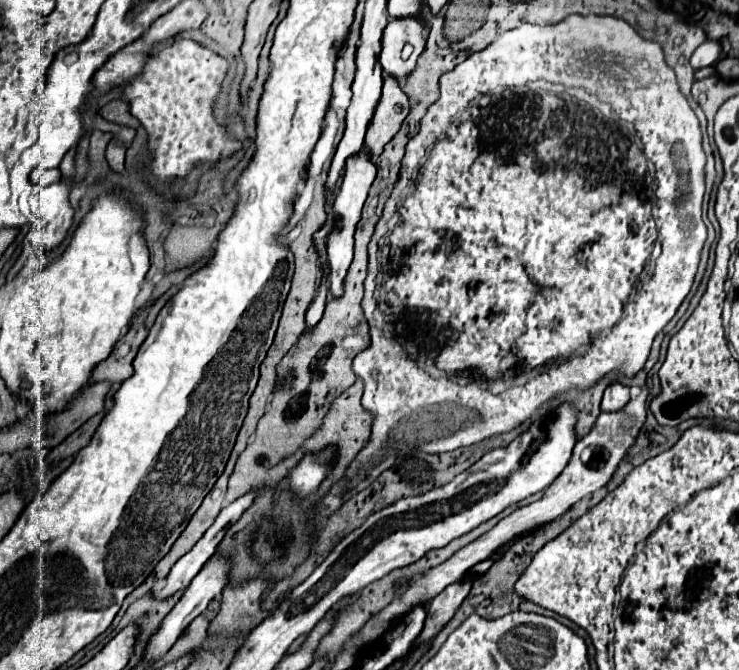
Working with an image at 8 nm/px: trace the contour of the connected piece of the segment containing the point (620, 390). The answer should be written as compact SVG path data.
M610 383L604 391L602 411L618 411L622 405L626 405L626 401L630 401L630 389L620 383Z

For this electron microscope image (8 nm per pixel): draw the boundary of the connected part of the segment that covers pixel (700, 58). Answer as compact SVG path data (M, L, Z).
M708 39L706 43L702 43L702 45L694 51L690 63L694 65L694 69L702 69L702 67L708 67L708 65L714 65L714 63L720 59L720 51L722 51L720 43Z

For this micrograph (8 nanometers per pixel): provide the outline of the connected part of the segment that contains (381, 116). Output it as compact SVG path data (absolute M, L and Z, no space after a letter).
M386 77L382 89L382 101L378 103L374 121L370 123L370 129L366 131L364 137L364 149L372 161L380 157L384 145L398 133L408 111L410 105L406 93L400 89L398 81L390 81L390 77Z

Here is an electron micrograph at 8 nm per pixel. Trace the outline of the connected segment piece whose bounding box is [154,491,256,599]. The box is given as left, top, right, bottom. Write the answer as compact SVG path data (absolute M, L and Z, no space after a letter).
M250 491L238 497L234 503L230 503L226 509L222 509L216 521L212 523L212 527L200 537L200 541L184 557L178 559L178 563L172 567L170 575L166 577L166 587L160 591L154 591L154 597L166 599L178 589L188 587L190 581L196 577L196 573L202 569L202 565L216 553L216 547L224 539L226 531L232 527L232 523L236 523L242 517L242 513L254 503L254 499L256 499L256 493Z

